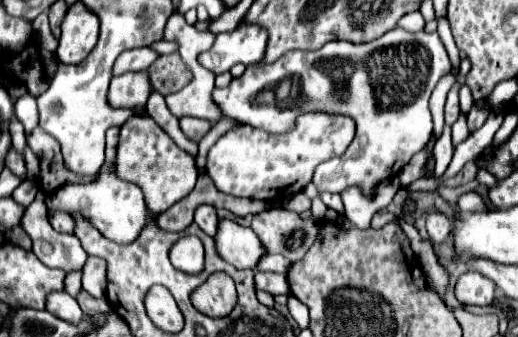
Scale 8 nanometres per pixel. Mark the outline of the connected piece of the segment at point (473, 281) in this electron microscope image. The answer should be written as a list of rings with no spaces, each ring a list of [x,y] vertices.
[[[468,271],[456,283],[456,299],[462,305],[490,305],[494,289],[496,285],[488,277]]]

